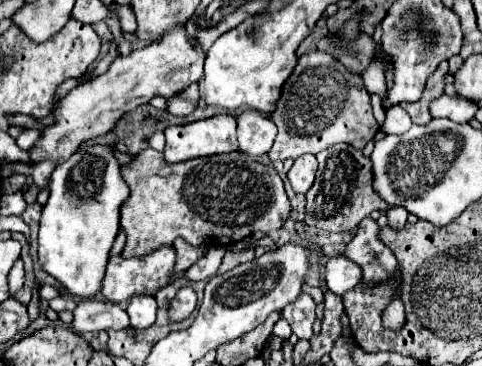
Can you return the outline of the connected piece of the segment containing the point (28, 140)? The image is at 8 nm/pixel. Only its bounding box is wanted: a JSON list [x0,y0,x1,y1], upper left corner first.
[17,130,39,150]

